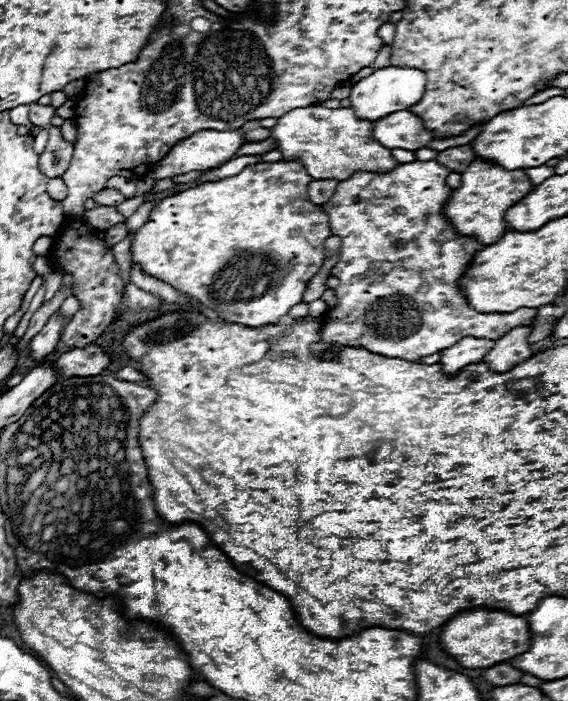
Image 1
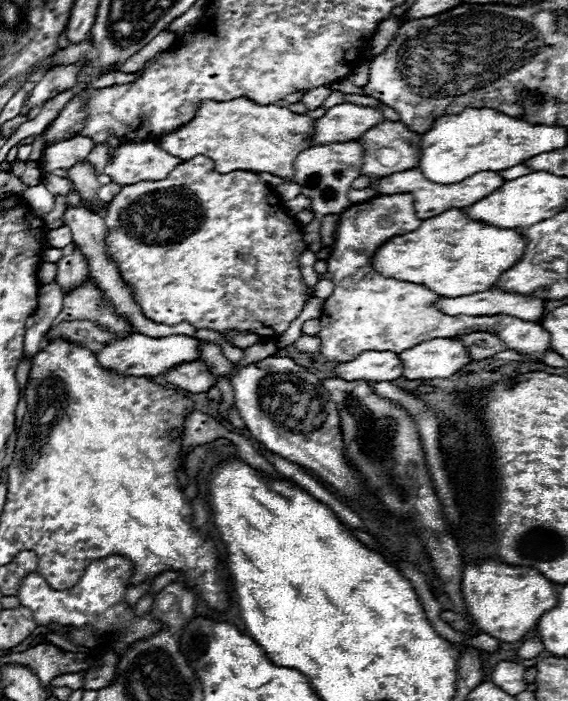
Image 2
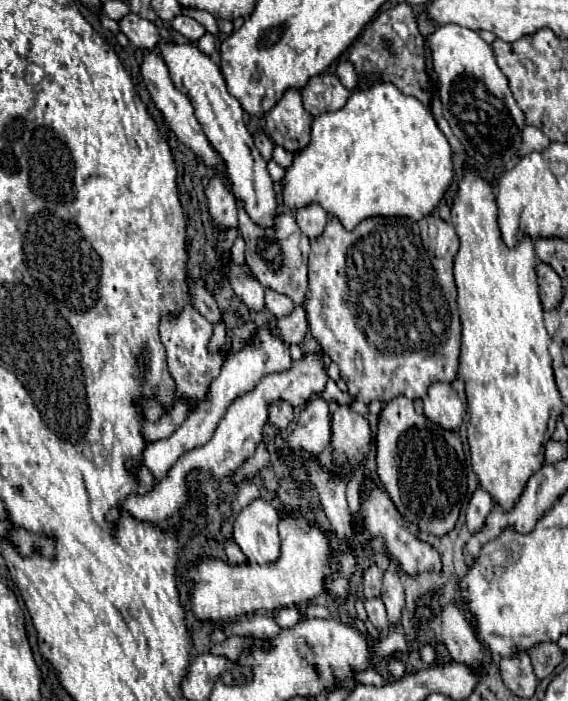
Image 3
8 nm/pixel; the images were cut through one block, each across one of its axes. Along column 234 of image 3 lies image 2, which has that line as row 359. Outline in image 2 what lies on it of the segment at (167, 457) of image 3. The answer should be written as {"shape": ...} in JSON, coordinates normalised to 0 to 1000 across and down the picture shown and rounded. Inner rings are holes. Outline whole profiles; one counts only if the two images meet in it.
{"shape":[[[637,502],[616,516],[592,519],[592,536],[606,542],[676,545],[708,536],[708,516],[694,502]]]}

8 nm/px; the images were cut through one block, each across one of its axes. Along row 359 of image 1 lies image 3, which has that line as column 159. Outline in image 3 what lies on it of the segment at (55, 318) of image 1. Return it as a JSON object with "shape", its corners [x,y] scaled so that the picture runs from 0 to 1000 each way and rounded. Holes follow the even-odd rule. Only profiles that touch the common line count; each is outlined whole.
{"shape":[[[225,20],[208,34],[211,34],[211,43],[225,51],[225,57],[246,71],[271,71],[285,57],[278,40],[239,20]]]}

